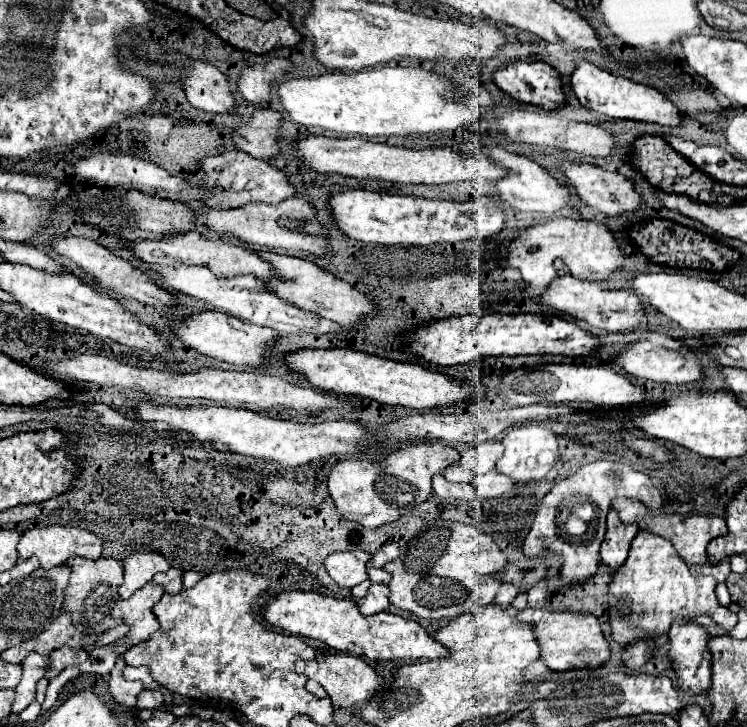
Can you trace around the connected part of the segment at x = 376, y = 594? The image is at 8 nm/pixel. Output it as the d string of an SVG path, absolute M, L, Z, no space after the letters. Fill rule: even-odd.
M372 585L372 587L368 589L368 595L358 603L358 609L360 609L360 613L364 613L364 615L388 611L388 607L390 607L388 597L390 597L388 585Z

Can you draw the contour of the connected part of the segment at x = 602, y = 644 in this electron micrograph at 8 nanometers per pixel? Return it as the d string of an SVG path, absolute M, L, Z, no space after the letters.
M544 607L524 609L516 615L516 621L524 621L534 625L536 641L540 645L540 659L552 671L568 671L568 669L596 669L610 657L608 641L600 629L600 623L592 615L578 613L550 613Z

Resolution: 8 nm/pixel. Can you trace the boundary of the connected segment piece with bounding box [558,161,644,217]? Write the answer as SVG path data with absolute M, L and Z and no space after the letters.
M558 161L558 163L562 169L562 175L566 175L570 179L572 187L578 191L582 201L586 201L590 207L596 207L598 211L602 211L610 217L618 217L618 215L638 211L640 207L644 207L644 199L636 191L636 185L630 177L604 171L604 169L600 169L596 165L588 165L588 163L572 163L572 161Z

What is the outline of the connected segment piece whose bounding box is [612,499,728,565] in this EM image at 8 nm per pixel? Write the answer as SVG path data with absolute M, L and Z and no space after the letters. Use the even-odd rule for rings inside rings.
M616 499L612 503L612 507L618 511L618 517L622 523L626 525L632 525L636 523L640 529L646 529L654 535L660 535L664 539L668 539L678 555L688 563L688 565L704 565L708 561L708 555L706 555L706 545L716 539L716 537L722 537L724 533L728 533L726 529L726 521L720 519L720 517L706 517L706 515L688 515L688 517L682 517L682 515L662 515L662 513L654 513L650 509L646 509L640 501L636 499Z

